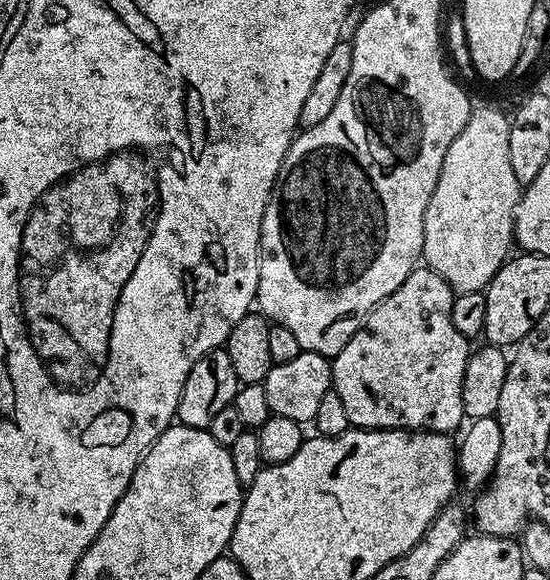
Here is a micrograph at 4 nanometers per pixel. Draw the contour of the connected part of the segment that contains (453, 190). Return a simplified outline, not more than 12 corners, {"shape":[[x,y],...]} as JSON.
{"shape":[[476,107],[425,210],[422,263],[483,292],[513,248],[508,113]]}

